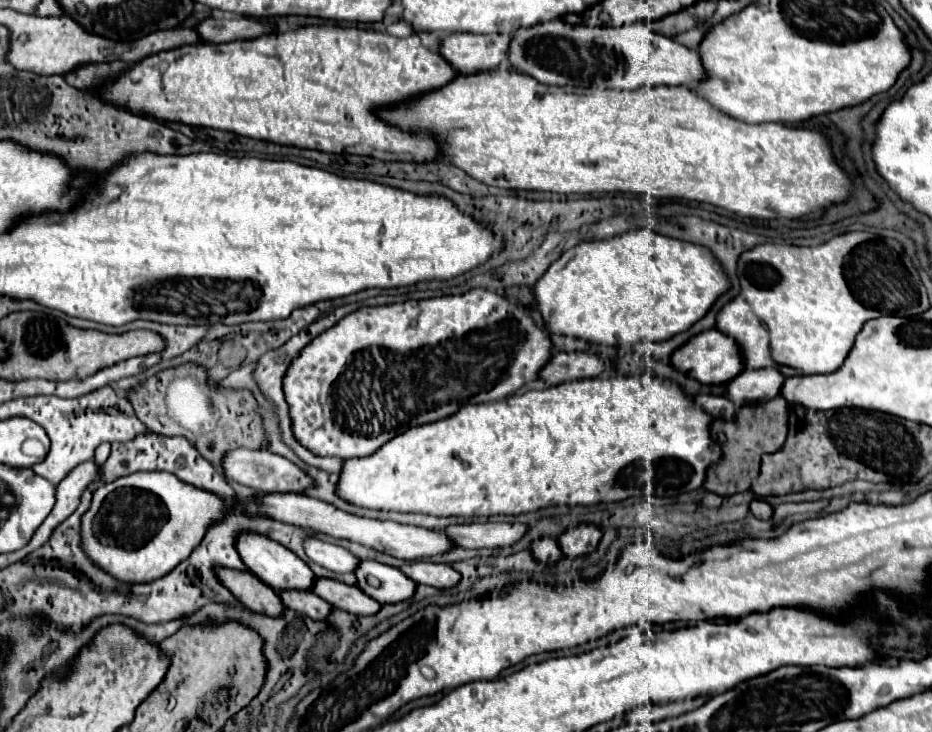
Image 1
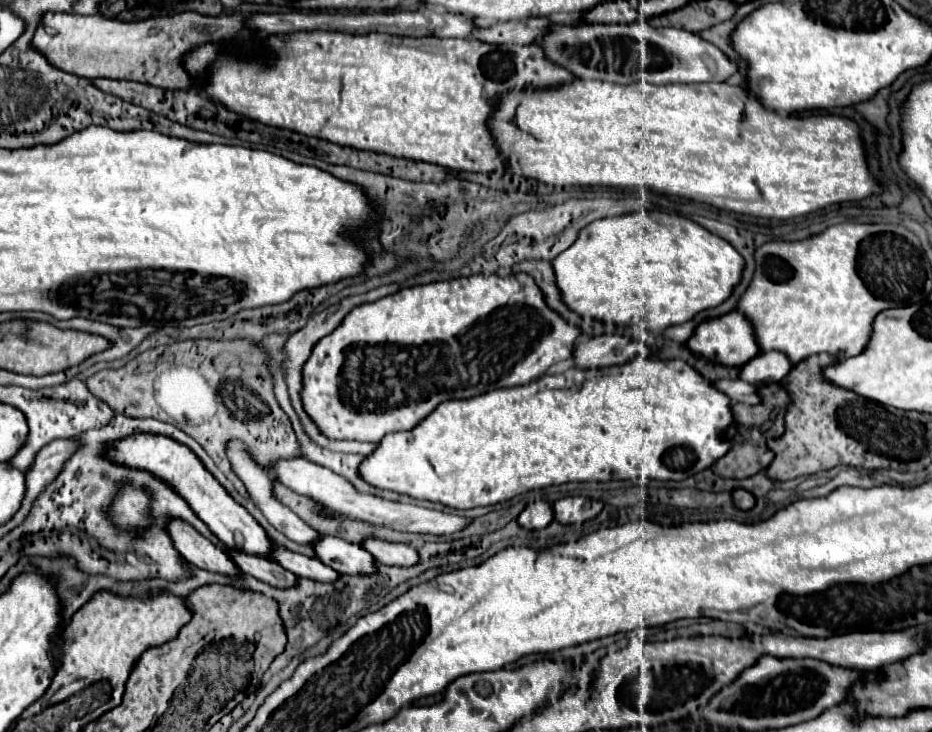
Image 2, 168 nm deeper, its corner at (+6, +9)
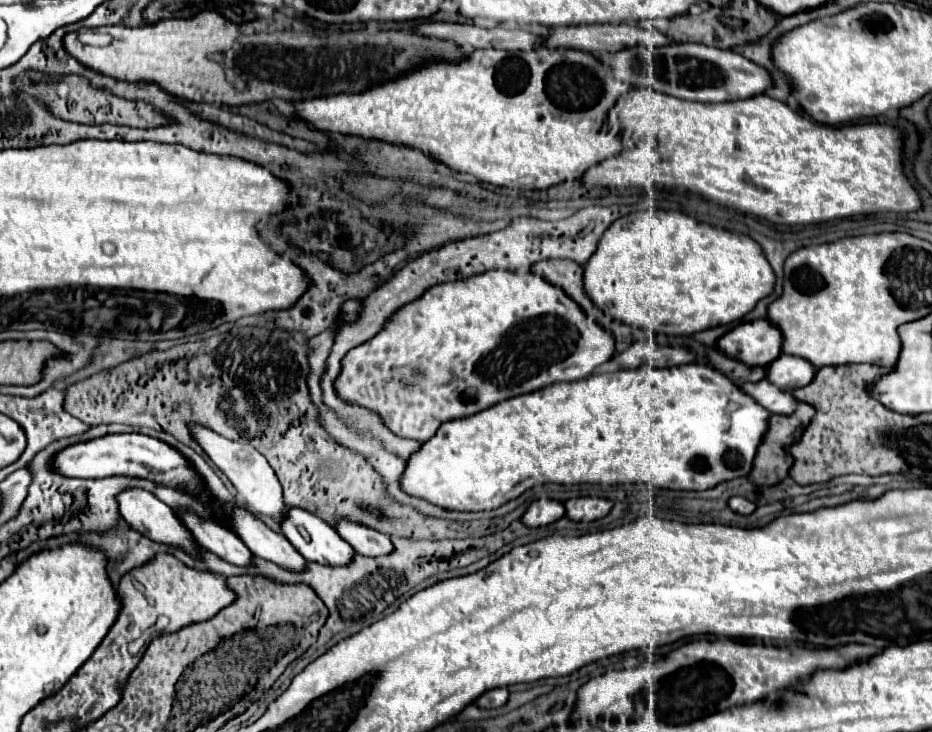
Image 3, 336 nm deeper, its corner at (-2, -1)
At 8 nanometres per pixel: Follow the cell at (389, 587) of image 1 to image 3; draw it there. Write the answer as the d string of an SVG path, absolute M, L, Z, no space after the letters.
M289 509L289 517L281 523L283 535L307 559L321 565L349 565L355 557L351 545L311 513Z

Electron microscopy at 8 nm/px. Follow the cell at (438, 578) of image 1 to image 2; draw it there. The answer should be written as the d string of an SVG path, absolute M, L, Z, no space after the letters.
M369 537L369 539L361 541L361 547L385 565L409 567L409 565L415 565L419 561L417 551L411 545L405 545L405 543L391 543L391 541Z

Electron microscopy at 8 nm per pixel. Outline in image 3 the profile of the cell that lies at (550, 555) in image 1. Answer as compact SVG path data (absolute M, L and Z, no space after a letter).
M539 499L539 501L533 501L533 503L529 505L529 509L527 509L525 515L521 517L521 521L523 521L527 527L535 529L535 527L551 525L551 523L559 521L563 515L565 515L563 503L551 501L551 499Z

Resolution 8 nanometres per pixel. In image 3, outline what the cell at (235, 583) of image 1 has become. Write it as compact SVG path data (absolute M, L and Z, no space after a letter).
M131 489L131 491L121 493L121 497L117 497L117 501L119 501L121 517L129 523L131 529L139 531L141 535L149 537L155 543L163 543L163 545L177 547L177 549L189 553L193 559L199 557L199 543L195 541L193 533L183 525L183 521L173 513L173 509L169 509L157 497L153 497L151 493L145 493L143 489Z

